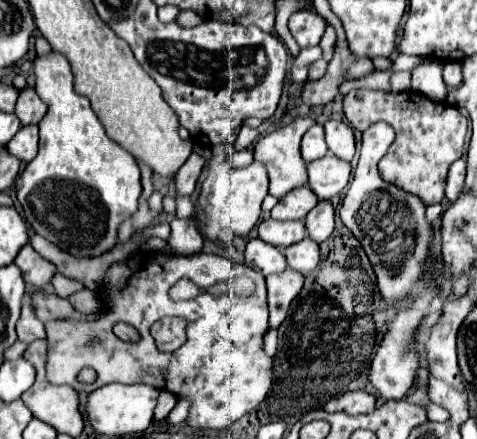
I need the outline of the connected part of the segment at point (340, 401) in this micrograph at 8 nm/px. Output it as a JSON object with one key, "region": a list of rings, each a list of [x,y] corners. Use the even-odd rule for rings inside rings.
{"region":[[[350,391],[344,393],[342,397],[338,397],[336,401],[328,401],[328,405],[324,405],[324,409],[328,413],[348,413],[348,415],[368,415],[374,411],[376,405],[376,397],[366,393],[366,391]]]}

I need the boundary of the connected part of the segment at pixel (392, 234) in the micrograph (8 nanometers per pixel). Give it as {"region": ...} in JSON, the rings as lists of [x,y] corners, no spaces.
{"region":[[[376,123],[364,131],[360,159],[344,197],[340,219],[368,253],[378,277],[380,293],[386,299],[404,299],[412,287],[418,285],[430,259],[432,227],[424,219],[424,205],[420,205],[418,197],[394,189],[394,185],[388,185],[378,175],[378,161],[386,155],[390,139],[394,139],[394,129],[388,123]]]}

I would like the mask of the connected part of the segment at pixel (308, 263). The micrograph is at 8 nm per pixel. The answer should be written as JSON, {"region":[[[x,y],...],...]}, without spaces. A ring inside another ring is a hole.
{"region":[[[310,237],[286,247],[284,251],[286,255],[286,261],[288,261],[288,267],[292,267],[294,271],[300,271],[300,273],[310,273],[316,265],[318,265],[318,259],[320,259],[320,249],[318,249],[318,243],[312,241]]]}

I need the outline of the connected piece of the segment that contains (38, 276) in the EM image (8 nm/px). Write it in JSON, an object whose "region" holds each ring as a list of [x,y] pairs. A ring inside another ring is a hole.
{"region":[[[24,245],[20,249],[14,263],[22,271],[24,281],[34,289],[44,289],[56,273],[56,265],[52,265],[48,259],[40,257],[40,253],[36,253],[30,245]]]}

